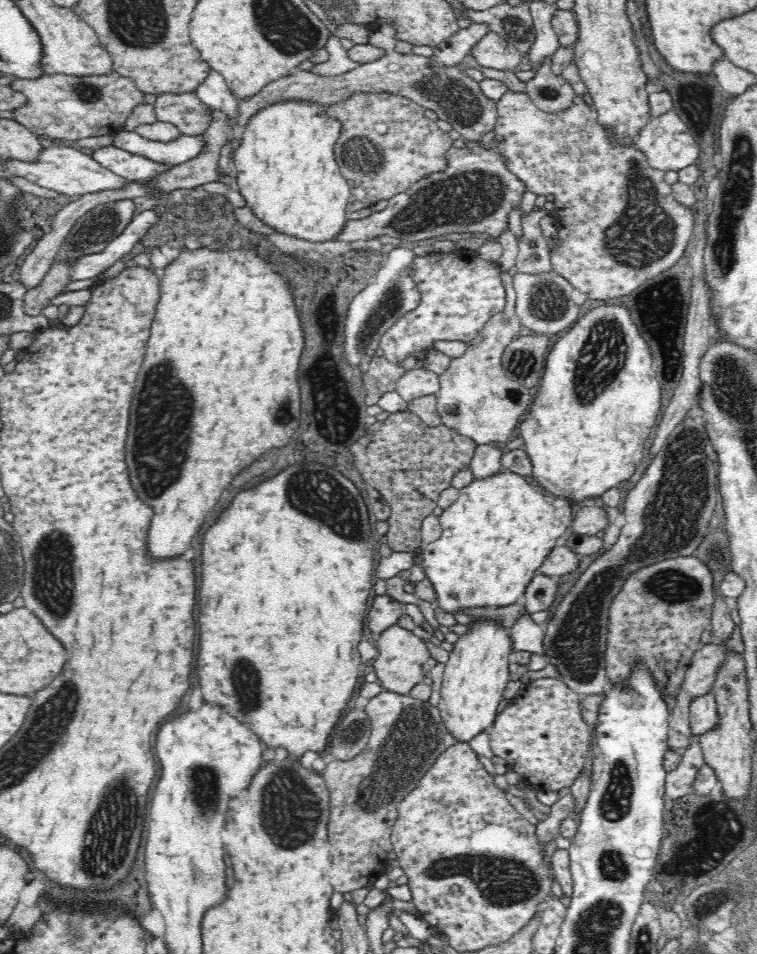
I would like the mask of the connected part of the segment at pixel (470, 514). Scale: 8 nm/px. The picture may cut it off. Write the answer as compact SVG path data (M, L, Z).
M505 468L500 470L498 474L492 474L492 476L486 476L486 478L474 478L468 486L462 486L462 488L458 489L457 500L439 515L443 529L442 536L438 540L423 546L423 571L436 589L437 601L435 607L439 606L444 612L454 614L454 612L458 612L462 608L470 608L470 606L483 609L489 606L508 606L508 604L514 604L516 601L521 600L522 594L524 594L524 588L526 588L526 584L530 582L530 579L536 575L538 566L546 560L550 551L556 547L556 540L571 527L571 523L573 522L571 505L571 500L563 496L554 496L553 494L546 493L536 484L532 483L532 480L529 478L518 475Z

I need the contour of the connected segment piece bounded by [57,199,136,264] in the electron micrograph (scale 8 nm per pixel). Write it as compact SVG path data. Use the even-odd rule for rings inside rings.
M132 199L116 200L95 206L74 223L65 243L58 252L58 259L68 259L72 264L82 256L104 252L108 248L108 244L114 242L114 239L118 238L124 229L135 221L134 210L136 207Z

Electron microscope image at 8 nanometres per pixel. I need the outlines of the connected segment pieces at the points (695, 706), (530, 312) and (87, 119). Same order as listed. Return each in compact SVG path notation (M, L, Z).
M714 694L695 698L691 702L689 711L691 732L696 739L706 732L718 730L720 720Z
M512 270L513 285L516 293L516 315L521 324L530 331L550 336L570 328L581 316L581 307L572 299L572 284L554 271L539 274L526 274Z
M114 70L108 74L88 76L44 73L38 78L14 79L8 86L26 96L26 104L10 110L14 120L37 136L71 142L90 136L119 133L132 108L148 98L131 78Z

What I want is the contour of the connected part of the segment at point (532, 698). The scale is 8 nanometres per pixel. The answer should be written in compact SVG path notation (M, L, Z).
M556 677L523 684L512 705L498 713L490 727L494 755L504 759L532 788L559 792L570 787L584 768L592 740L592 728L580 715L580 700L577 692Z

